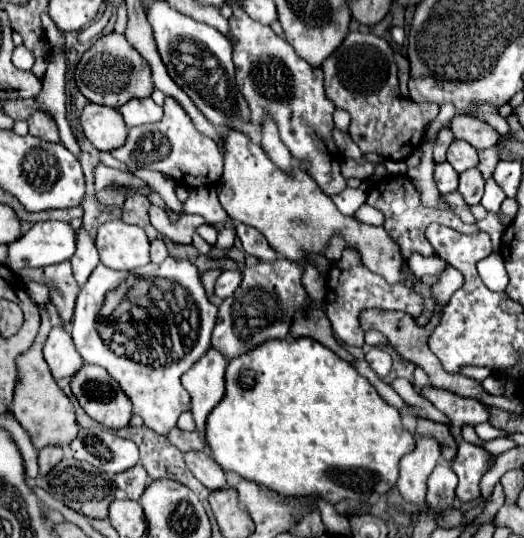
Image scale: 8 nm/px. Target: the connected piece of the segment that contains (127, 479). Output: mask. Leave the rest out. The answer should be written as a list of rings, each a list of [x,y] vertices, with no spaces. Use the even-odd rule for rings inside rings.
[[[135,464],[133,468],[129,468],[129,472],[121,472],[115,476],[115,484],[117,488],[127,492],[129,500],[139,500],[141,494],[147,488],[147,472],[141,464]]]

